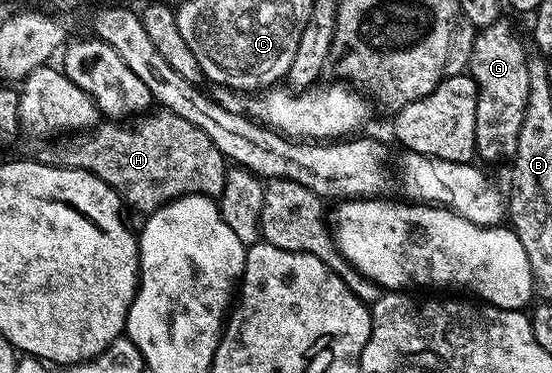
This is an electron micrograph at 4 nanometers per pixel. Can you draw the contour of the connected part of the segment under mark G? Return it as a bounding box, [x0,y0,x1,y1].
[468,19,529,162]

